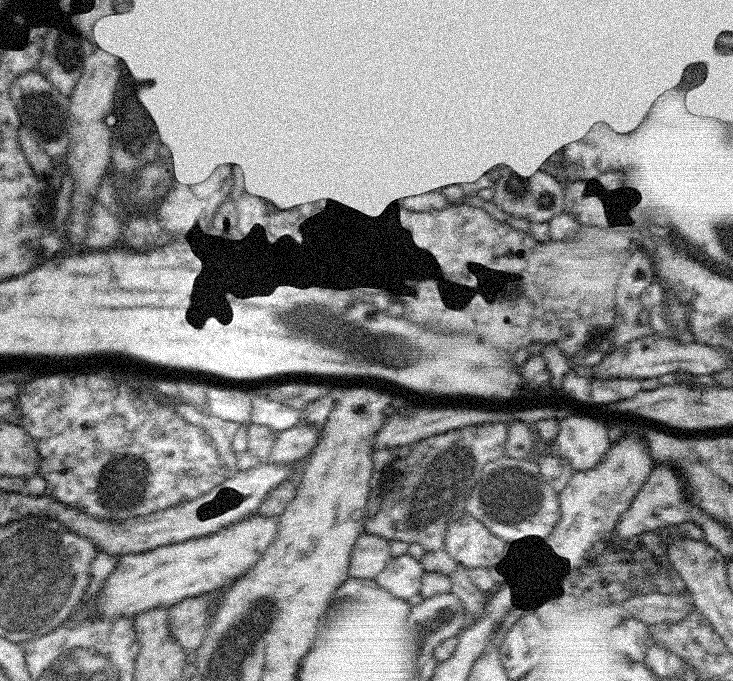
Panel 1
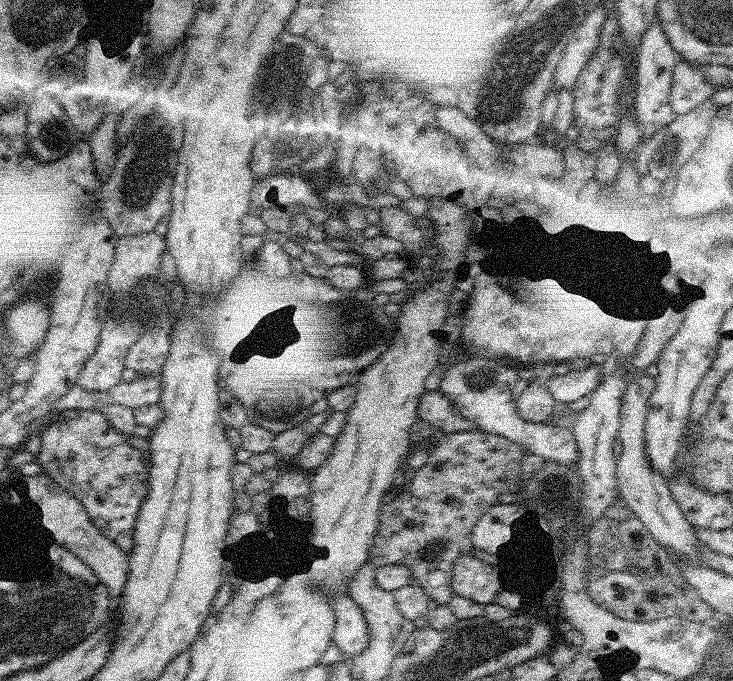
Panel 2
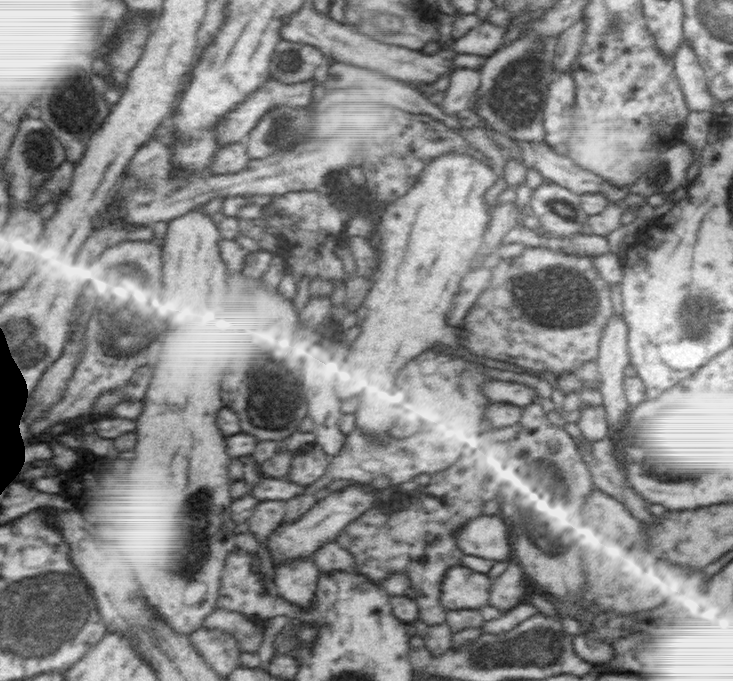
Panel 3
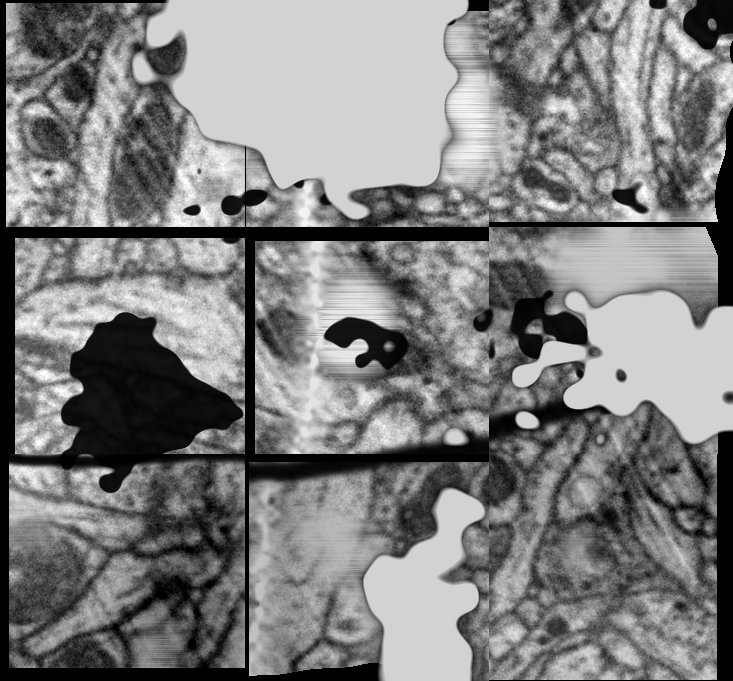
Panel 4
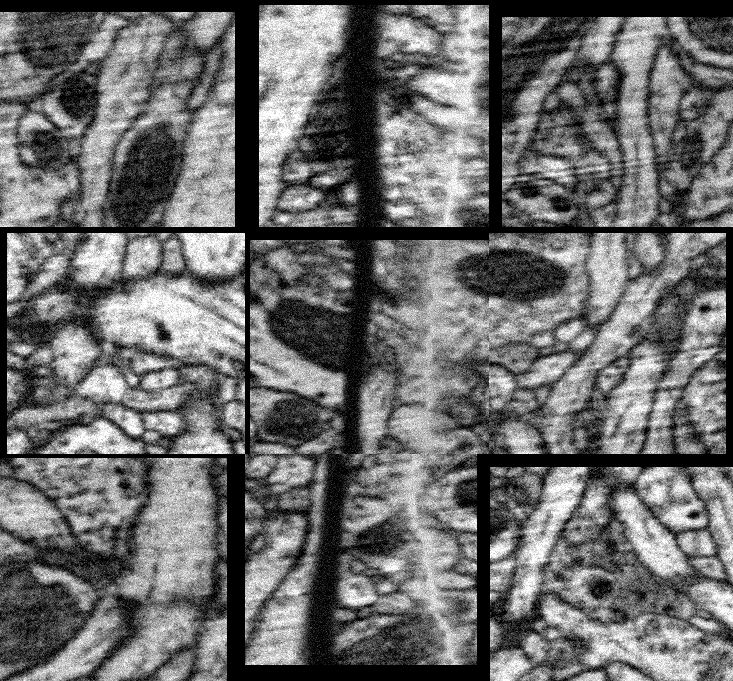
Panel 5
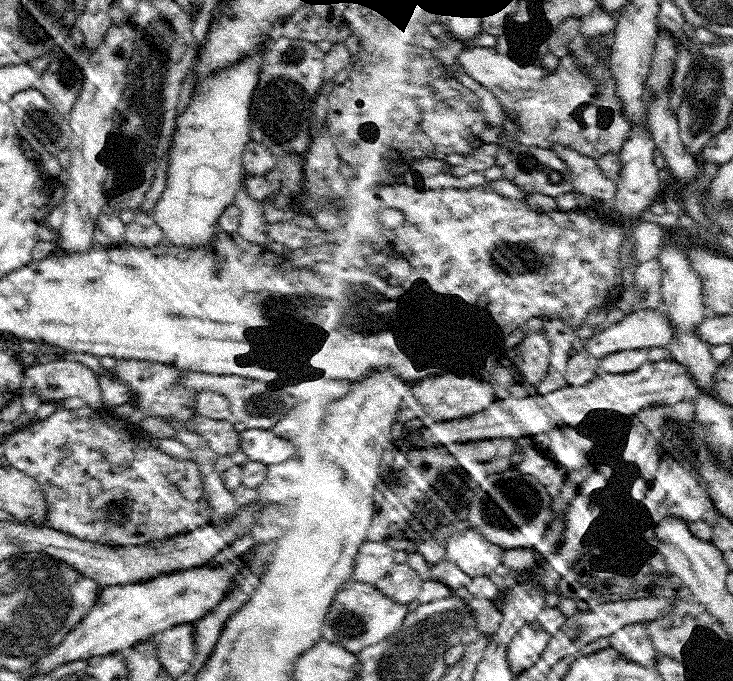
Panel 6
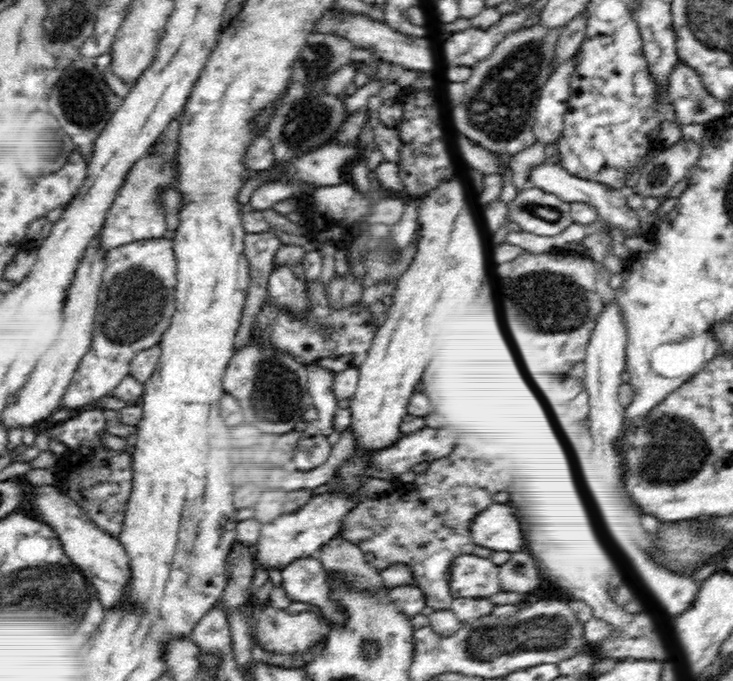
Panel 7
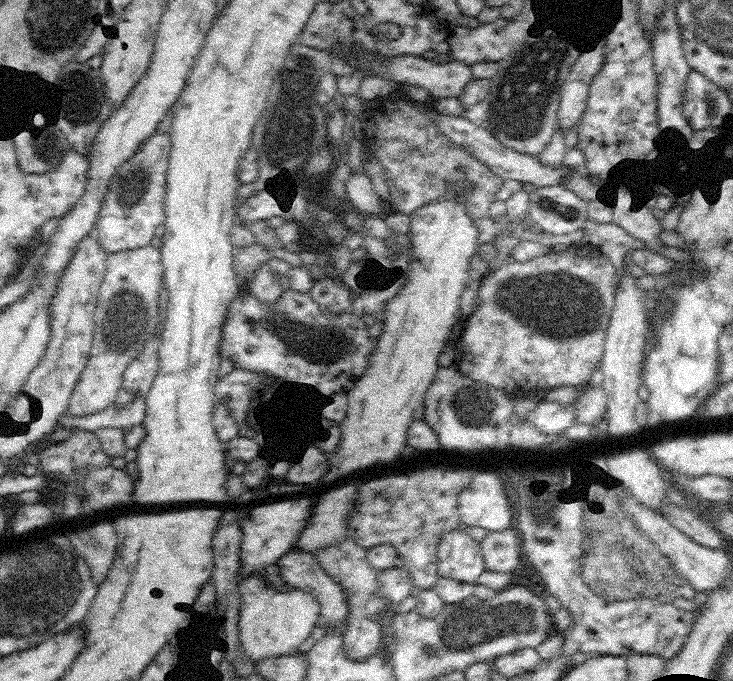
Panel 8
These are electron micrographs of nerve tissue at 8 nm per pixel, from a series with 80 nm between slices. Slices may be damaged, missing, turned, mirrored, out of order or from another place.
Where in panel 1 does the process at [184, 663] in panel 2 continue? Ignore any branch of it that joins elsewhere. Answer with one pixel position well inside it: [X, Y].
[188, 619]

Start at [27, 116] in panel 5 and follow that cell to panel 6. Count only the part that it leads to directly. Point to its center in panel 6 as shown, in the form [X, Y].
[38, 121]

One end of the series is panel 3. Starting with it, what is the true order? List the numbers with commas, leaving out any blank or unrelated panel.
3, 7, 8, 2, 5, 4, 6, 1

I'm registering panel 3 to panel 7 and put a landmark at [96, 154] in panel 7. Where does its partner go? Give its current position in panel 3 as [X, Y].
[84, 152]

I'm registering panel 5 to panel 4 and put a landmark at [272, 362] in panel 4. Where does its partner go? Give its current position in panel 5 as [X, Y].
[278, 346]

